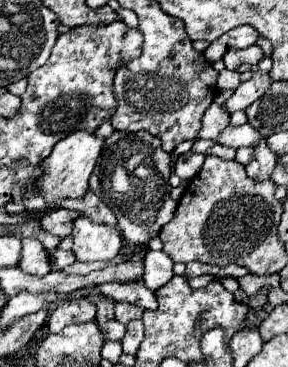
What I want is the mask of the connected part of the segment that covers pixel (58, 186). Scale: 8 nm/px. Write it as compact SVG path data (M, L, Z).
M76 131L58 141L46 161L42 161L44 171L36 181L36 187L46 197L46 203L56 203L60 199L82 199L82 195L86 195L88 191L88 179L100 157L102 147L104 139L98 139L94 133L86 131Z

